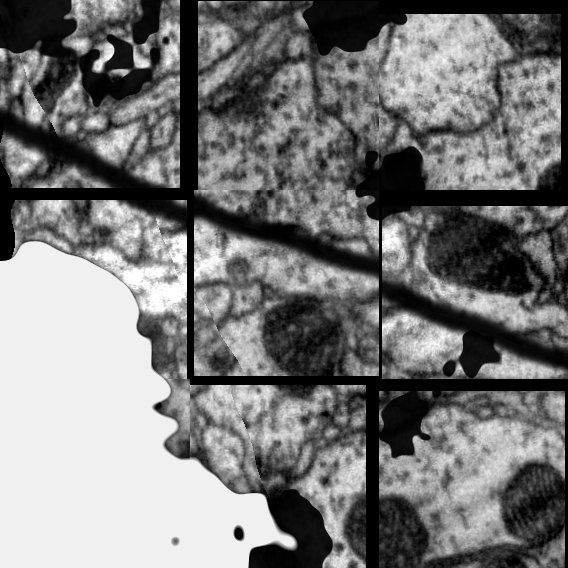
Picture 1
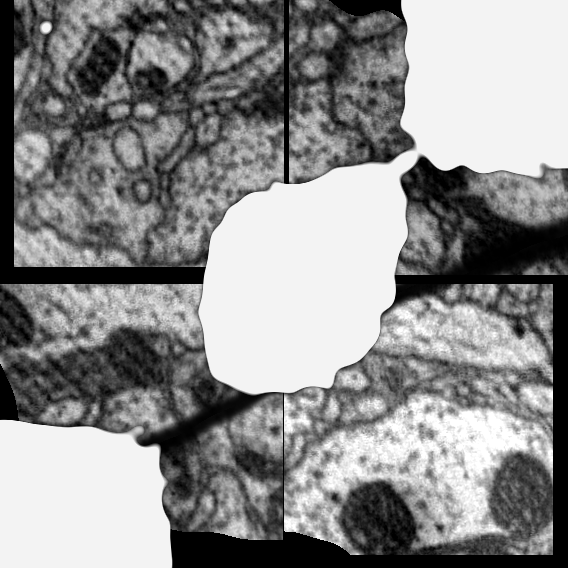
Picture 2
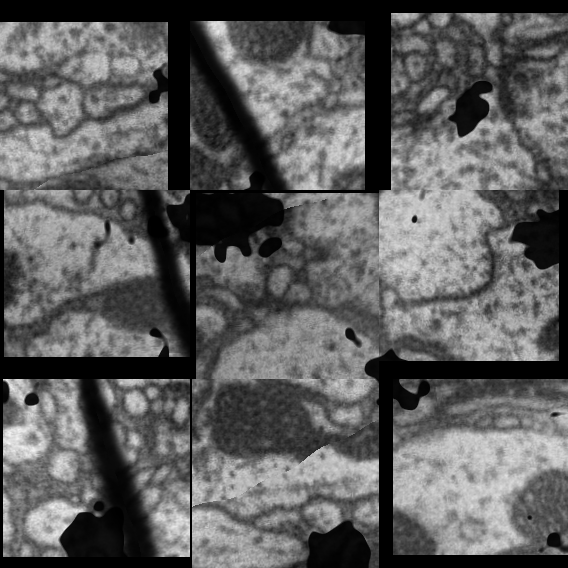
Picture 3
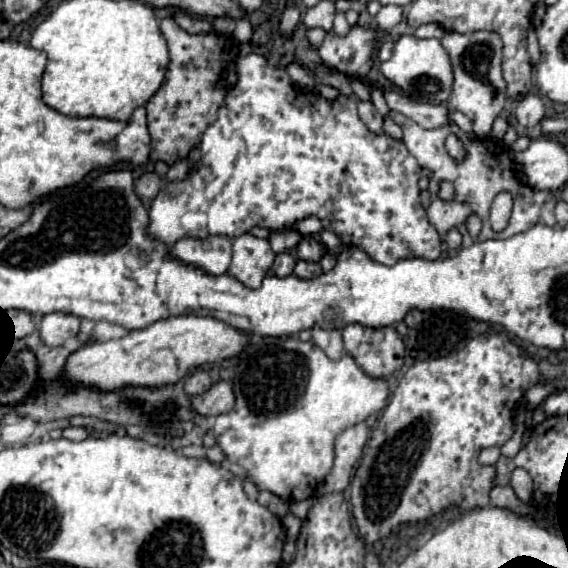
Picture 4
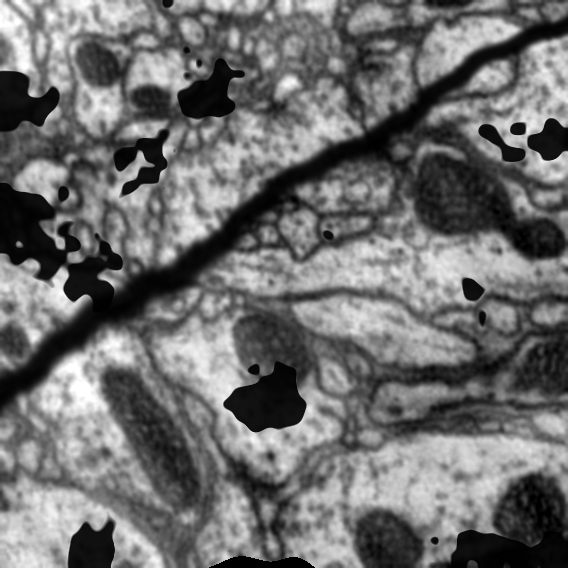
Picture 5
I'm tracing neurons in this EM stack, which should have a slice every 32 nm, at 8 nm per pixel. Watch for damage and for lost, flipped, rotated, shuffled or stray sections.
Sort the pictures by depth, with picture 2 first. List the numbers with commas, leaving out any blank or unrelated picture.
2, 1, 4, 3, 5

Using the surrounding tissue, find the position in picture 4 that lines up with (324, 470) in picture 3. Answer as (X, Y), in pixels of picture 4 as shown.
(61, 283)

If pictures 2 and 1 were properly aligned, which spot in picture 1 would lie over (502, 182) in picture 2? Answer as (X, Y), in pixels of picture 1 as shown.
(459, 177)

